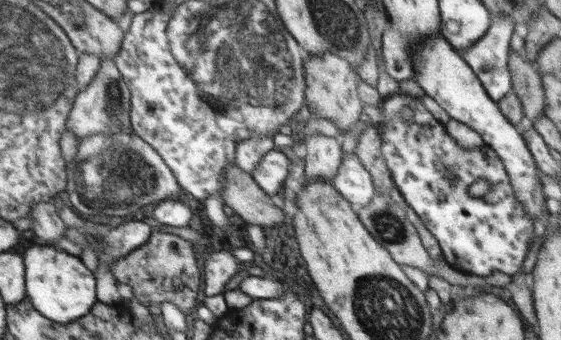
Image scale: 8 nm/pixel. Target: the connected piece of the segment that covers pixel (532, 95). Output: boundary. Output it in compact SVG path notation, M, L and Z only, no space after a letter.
M513 50L508 65L513 81L512 89L522 105L523 117L528 122L536 121L542 115L545 105L545 92L541 87L538 68Z

